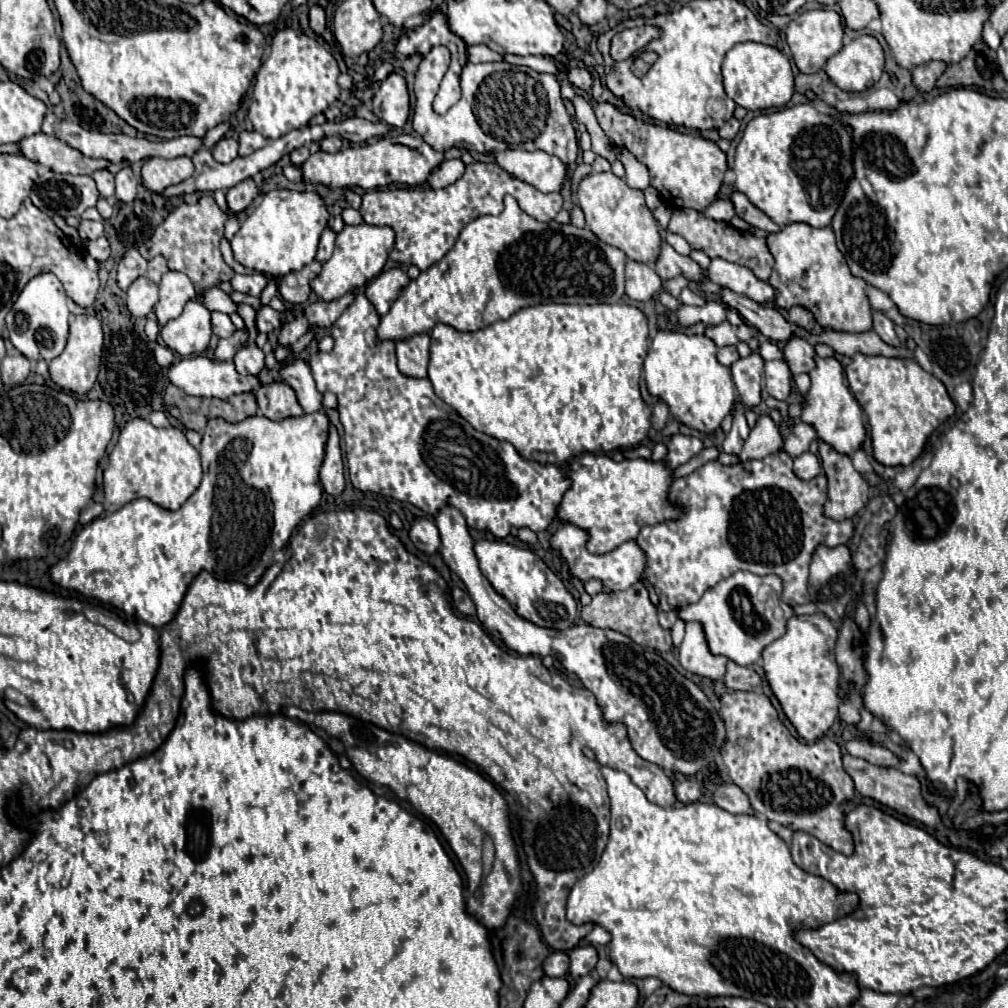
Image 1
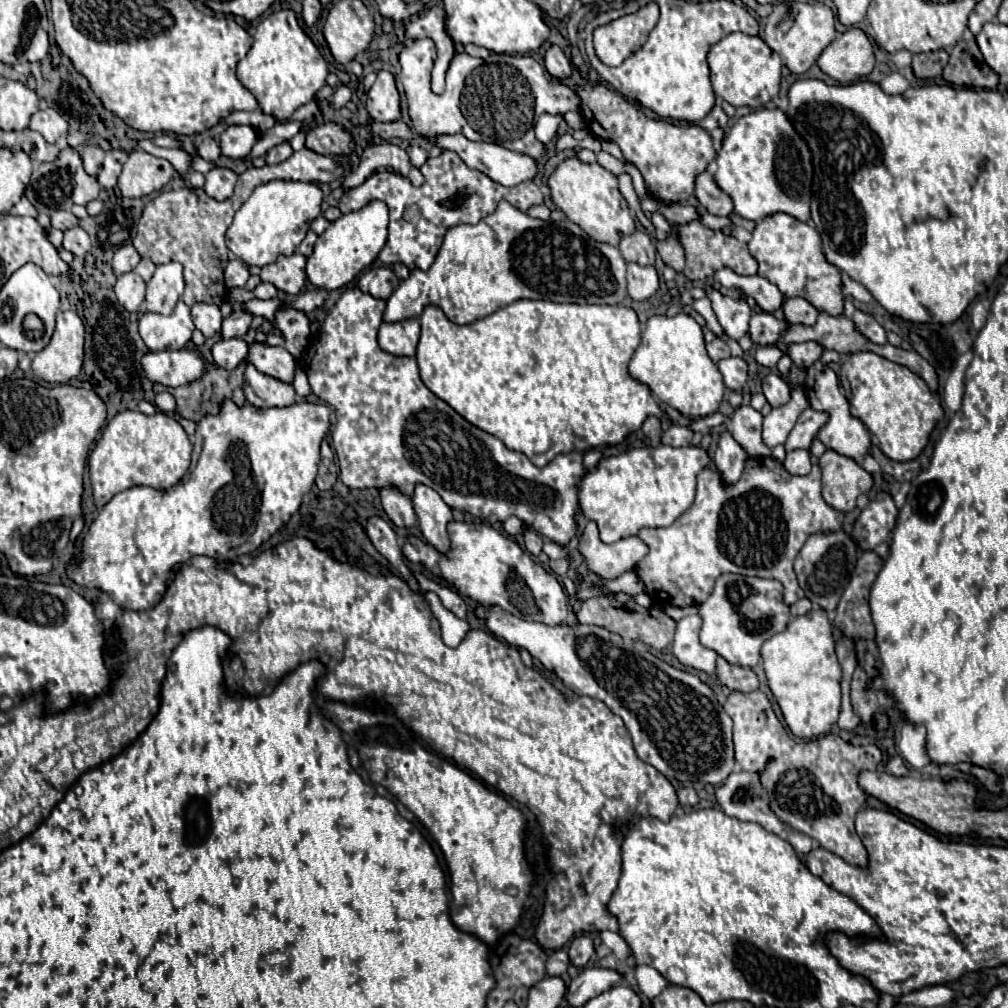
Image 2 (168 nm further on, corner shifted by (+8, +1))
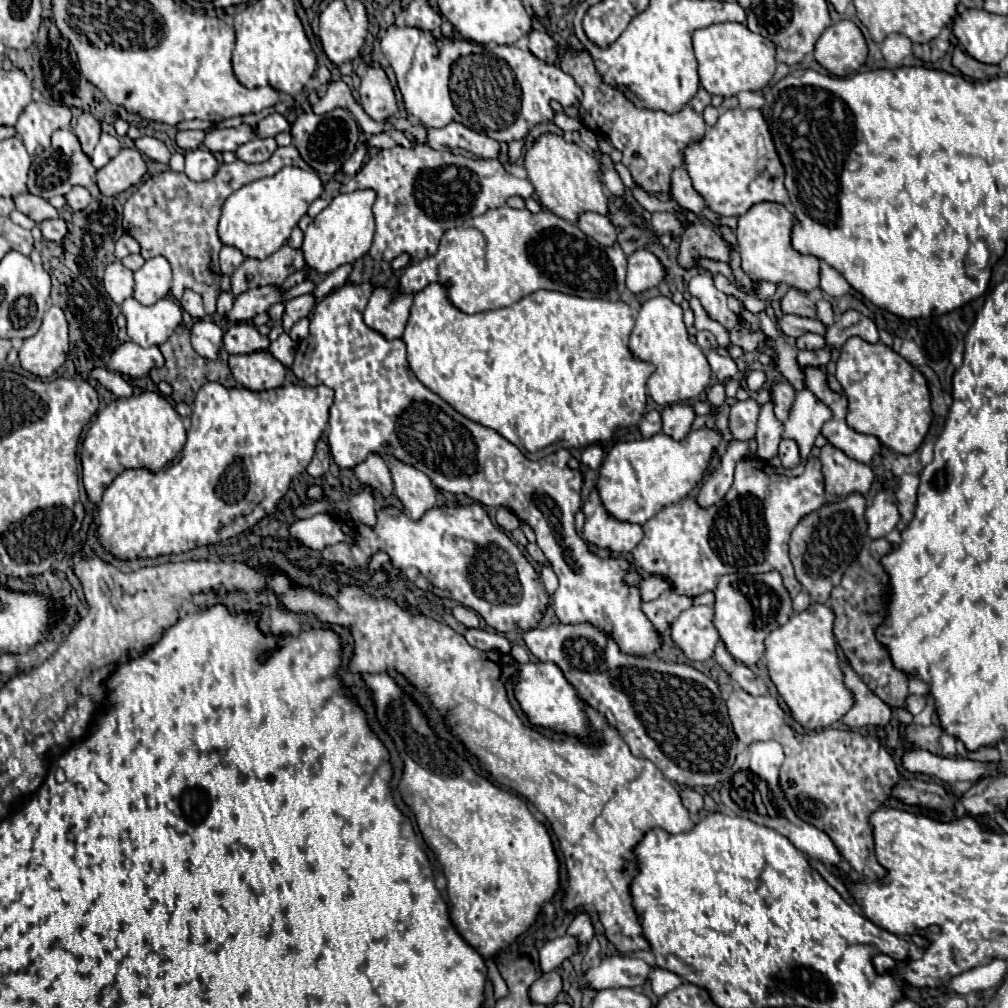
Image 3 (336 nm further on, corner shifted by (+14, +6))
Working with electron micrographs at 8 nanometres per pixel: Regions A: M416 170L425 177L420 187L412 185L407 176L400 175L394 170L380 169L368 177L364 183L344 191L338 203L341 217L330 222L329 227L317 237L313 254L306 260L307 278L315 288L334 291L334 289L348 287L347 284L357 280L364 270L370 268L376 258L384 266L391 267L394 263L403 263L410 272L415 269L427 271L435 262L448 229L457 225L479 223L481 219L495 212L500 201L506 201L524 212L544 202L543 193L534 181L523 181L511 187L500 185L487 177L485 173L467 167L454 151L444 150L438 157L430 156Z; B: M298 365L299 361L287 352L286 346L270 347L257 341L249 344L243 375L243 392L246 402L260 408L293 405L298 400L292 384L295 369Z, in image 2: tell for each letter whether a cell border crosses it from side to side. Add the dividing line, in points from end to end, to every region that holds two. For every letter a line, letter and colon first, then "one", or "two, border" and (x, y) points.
A: two, border (341, 214), (360, 208), (371, 199), (380, 199), (386, 205), (387, 236), (378, 257)
B: two, border (245, 364), (252, 364), (262, 372), (291, 383)

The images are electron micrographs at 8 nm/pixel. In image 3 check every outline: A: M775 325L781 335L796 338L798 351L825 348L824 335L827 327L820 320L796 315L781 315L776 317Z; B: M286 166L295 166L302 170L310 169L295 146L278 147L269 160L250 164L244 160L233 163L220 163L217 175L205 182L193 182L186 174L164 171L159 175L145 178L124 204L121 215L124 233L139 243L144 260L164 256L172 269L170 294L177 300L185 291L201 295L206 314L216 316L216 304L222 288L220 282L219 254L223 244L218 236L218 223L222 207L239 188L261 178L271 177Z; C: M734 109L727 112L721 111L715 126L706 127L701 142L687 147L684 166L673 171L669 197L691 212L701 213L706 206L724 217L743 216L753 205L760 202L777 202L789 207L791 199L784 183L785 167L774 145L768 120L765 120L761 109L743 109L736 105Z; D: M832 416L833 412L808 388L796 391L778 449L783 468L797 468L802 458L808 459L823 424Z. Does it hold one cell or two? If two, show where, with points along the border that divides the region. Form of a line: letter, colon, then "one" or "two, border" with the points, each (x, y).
A: two, border (823, 335), (807, 331), (796, 338)
B: one
C: two, border (684, 166), (691, 180), (692, 187), (702, 197), (707, 206)
D: two, border (782, 439), (791, 439), (796, 444), (801, 458)

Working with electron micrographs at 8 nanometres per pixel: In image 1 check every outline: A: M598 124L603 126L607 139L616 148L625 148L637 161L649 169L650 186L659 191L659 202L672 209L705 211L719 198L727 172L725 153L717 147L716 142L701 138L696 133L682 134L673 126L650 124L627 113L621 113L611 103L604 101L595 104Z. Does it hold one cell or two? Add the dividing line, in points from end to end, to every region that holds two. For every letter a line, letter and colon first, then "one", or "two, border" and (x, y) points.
A: one

